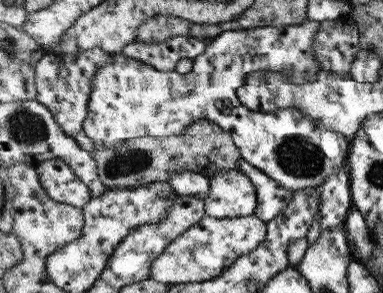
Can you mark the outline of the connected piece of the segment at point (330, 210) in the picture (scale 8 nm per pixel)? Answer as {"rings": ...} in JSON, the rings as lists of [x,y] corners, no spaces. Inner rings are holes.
{"rings":[[[340,166],[334,175],[318,188],[321,191],[320,230],[338,227],[343,224],[353,209],[352,180],[348,168]]]}

